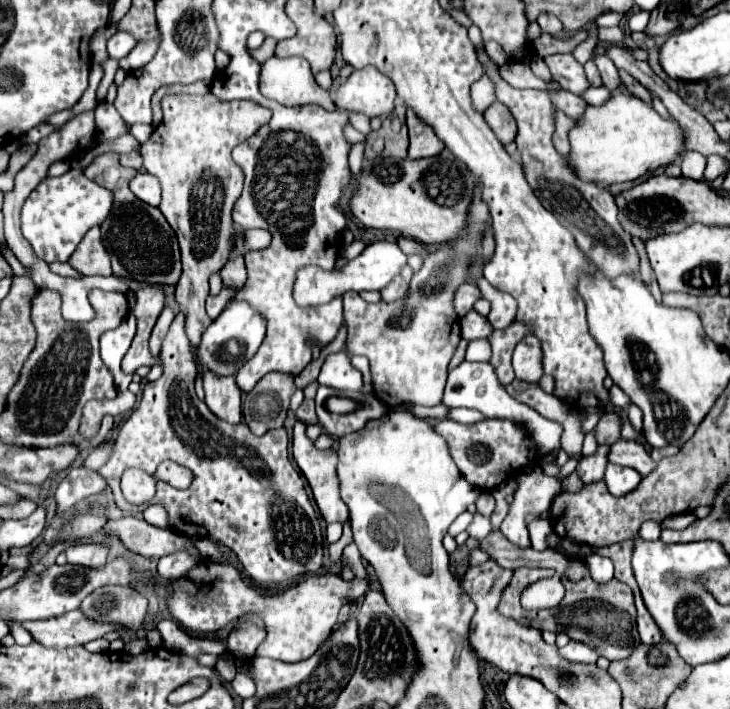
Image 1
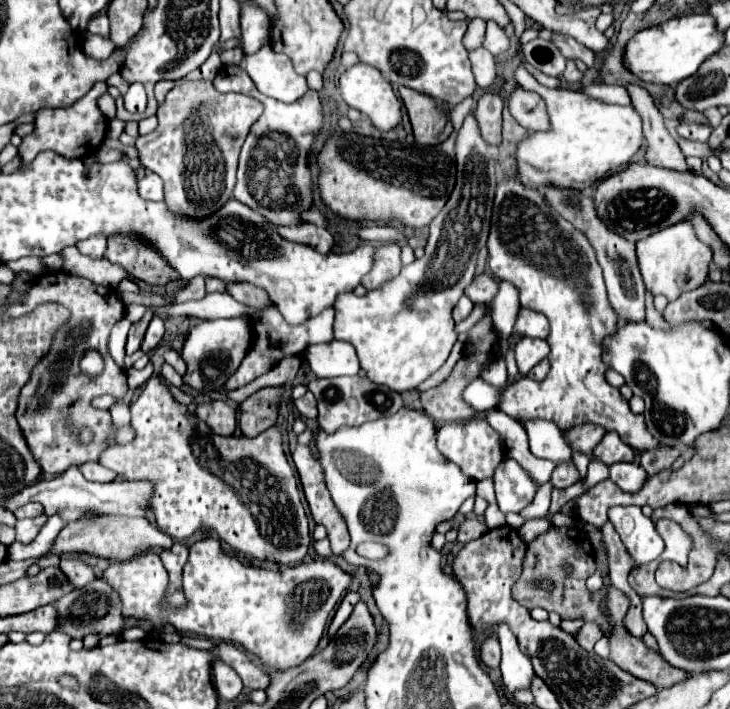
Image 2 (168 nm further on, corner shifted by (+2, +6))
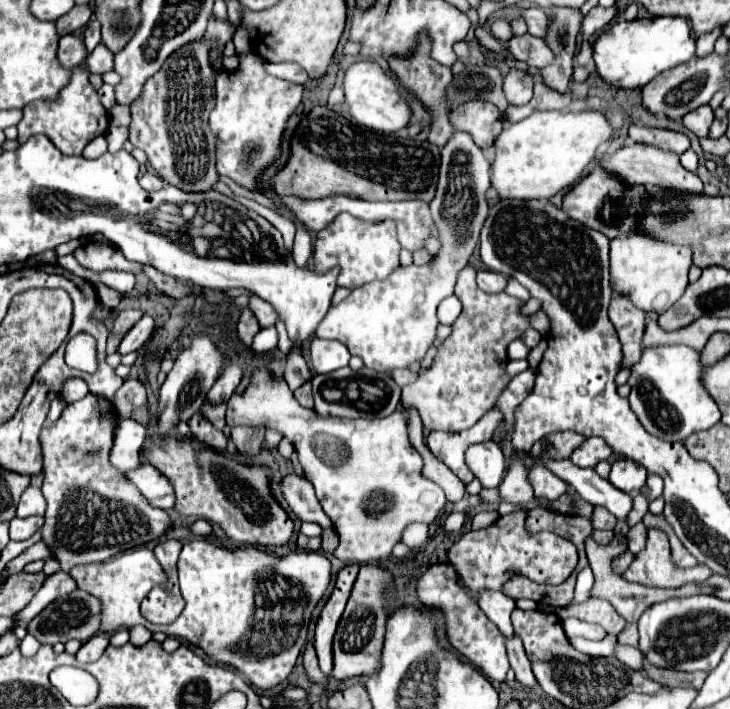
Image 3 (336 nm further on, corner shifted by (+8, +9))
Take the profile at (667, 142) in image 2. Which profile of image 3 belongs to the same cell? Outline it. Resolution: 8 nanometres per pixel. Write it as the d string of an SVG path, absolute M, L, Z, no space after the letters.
M641 143L627 145L627 147L619 149L617 153L613 153L609 159L601 159L599 167L607 169L615 177L623 179L623 183L627 183L631 187L635 187L635 185L659 185L659 187L673 187L673 189L683 189L683 191L691 191L691 193L703 191L703 183L697 177L697 173L687 171L679 163L677 153L661 151L657 147L651 147L651 145L641 145Z

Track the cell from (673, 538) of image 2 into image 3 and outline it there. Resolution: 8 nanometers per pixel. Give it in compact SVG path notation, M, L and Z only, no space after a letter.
M649 529L647 547L635 555L635 561L627 567L623 577L631 583L641 583L645 587L675 589L685 583L701 583L711 577L711 573L713 571L709 567L675 569L667 535L663 531Z

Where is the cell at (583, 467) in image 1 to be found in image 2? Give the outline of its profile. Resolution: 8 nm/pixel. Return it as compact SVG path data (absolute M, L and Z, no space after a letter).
M565 462L565 464L559 464L551 476L551 482L555 488L567 488L575 482L581 480L581 474L577 470L577 466L573 462Z

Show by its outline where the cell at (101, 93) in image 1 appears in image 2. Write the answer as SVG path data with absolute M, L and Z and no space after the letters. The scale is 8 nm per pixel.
M97 82L85 94L81 100L71 104L69 108L55 108L55 110L39 110L35 118L35 130L23 138L19 146L19 156L21 156L21 166L29 164L35 160L39 152L53 150L65 158L87 158L99 150L99 144L103 142L105 130L107 130L107 118L101 114L97 100L107 92L106 82Z

